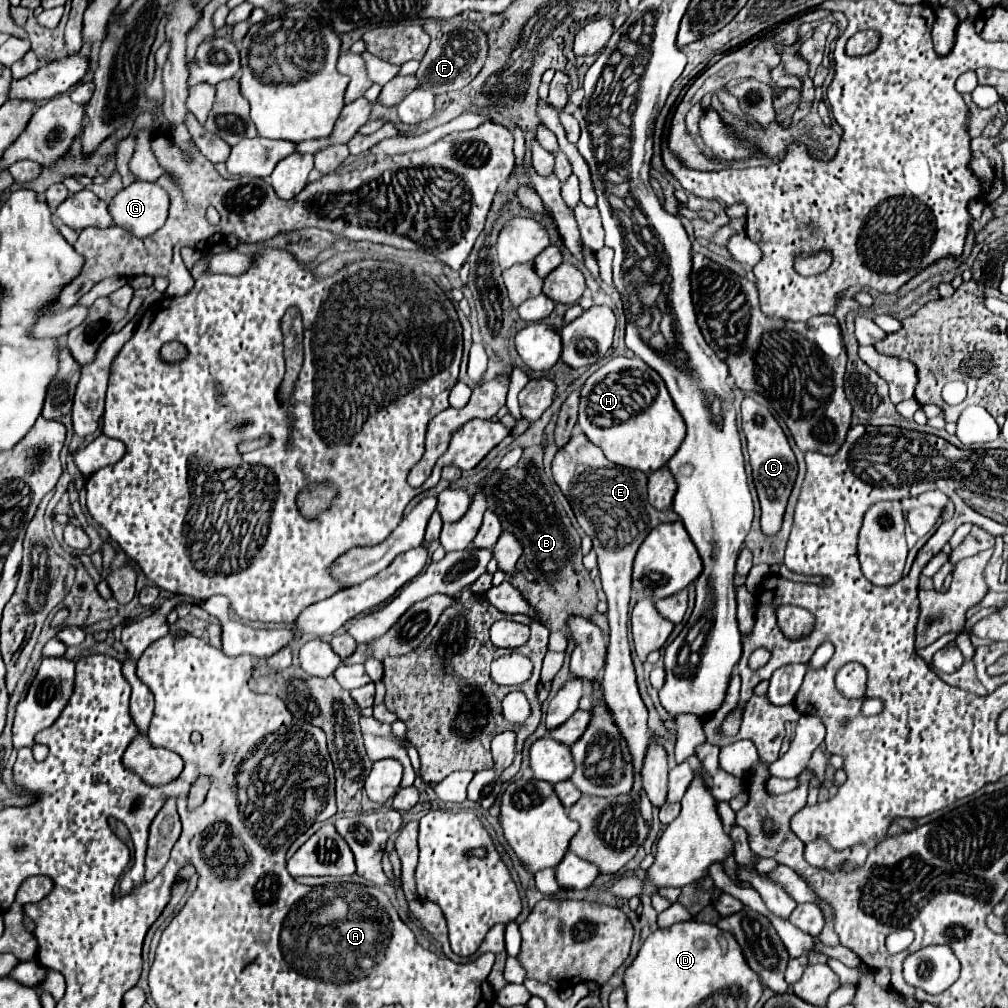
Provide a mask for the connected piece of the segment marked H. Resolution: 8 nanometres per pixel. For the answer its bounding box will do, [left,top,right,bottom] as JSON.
[579,358,685,474]

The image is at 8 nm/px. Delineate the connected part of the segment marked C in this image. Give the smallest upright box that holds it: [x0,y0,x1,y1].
[741,398,797,536]

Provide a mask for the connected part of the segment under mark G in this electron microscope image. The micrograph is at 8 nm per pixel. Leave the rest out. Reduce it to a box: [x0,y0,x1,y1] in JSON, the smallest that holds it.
[109,182,169,238]

